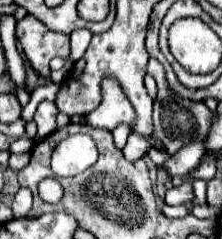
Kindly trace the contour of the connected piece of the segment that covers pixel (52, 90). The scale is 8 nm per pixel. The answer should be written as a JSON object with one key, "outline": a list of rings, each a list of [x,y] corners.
{"outline":[[[50,81],[48,84],[36,88],[31,94],[28,107],[24,109],[24,119],[26,119],[26,121],[32,121],[32,115],[34,115],[36,107],[38,107],[38,103],[43,100],[54,101],[60,89],[60,85],[61,84]]]}

